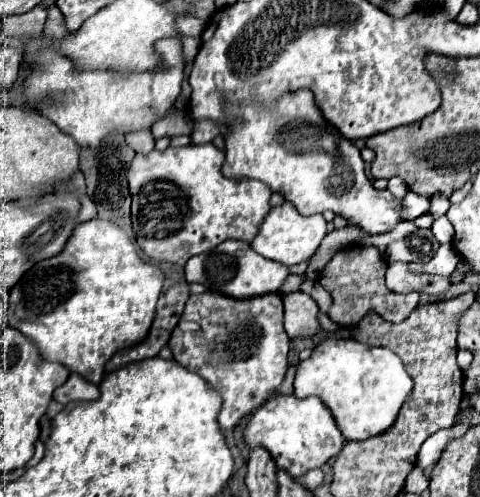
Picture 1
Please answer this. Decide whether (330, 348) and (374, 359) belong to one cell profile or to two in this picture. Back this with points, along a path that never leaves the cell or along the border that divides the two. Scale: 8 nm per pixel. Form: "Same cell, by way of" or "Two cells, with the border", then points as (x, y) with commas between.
Same cell, by way of (364, 367)

